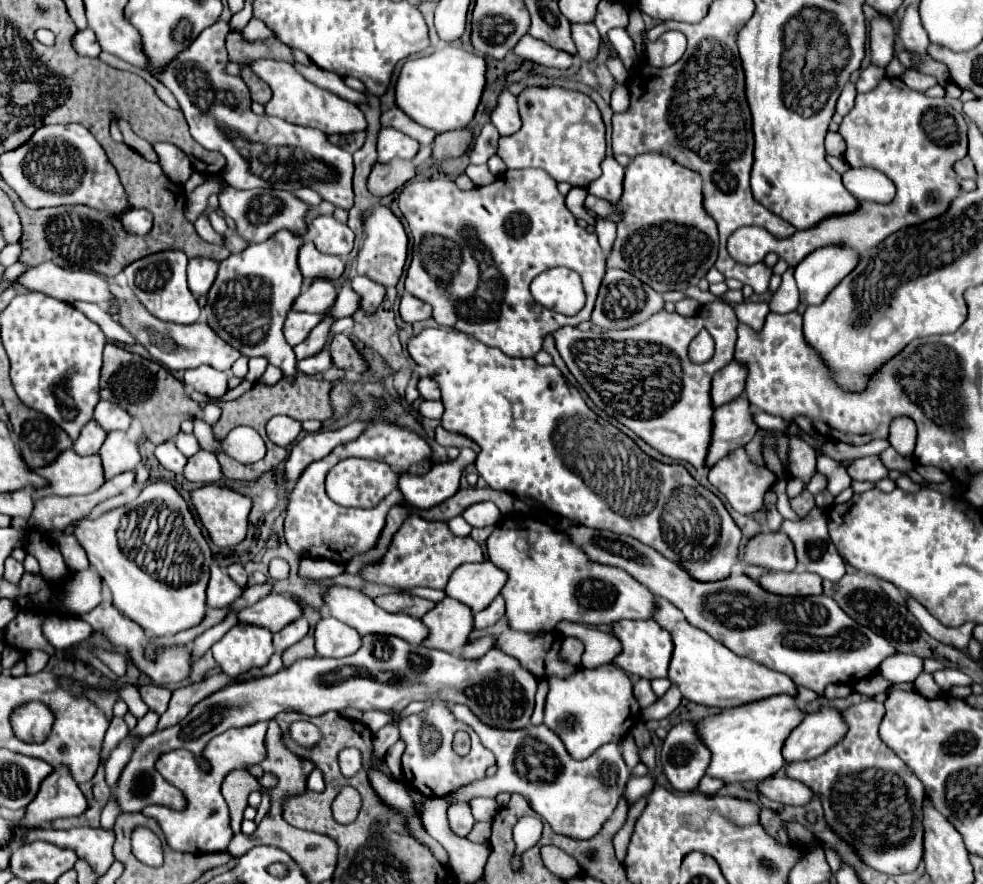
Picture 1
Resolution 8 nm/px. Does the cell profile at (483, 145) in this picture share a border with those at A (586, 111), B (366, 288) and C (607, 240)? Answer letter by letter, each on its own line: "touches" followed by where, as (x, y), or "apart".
A: touches (497, 146)
B: apart
C: apart

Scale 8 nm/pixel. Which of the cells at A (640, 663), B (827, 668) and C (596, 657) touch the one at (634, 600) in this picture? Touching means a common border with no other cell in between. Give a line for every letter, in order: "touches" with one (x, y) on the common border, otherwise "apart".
A: touches (630, 619)
B: touches (608, 563)
C: touches (571, 622)

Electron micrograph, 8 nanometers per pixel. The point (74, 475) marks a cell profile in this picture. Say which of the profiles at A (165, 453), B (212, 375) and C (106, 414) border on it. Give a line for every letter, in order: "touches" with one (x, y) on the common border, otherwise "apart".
A: apart
B: apart
C: apart

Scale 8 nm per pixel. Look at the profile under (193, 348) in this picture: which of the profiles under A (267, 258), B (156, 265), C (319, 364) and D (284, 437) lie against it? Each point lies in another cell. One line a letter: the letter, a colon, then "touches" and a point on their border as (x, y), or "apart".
A: touches (221, 337)
B: touches (164, 319)
C: apart
D: apart

